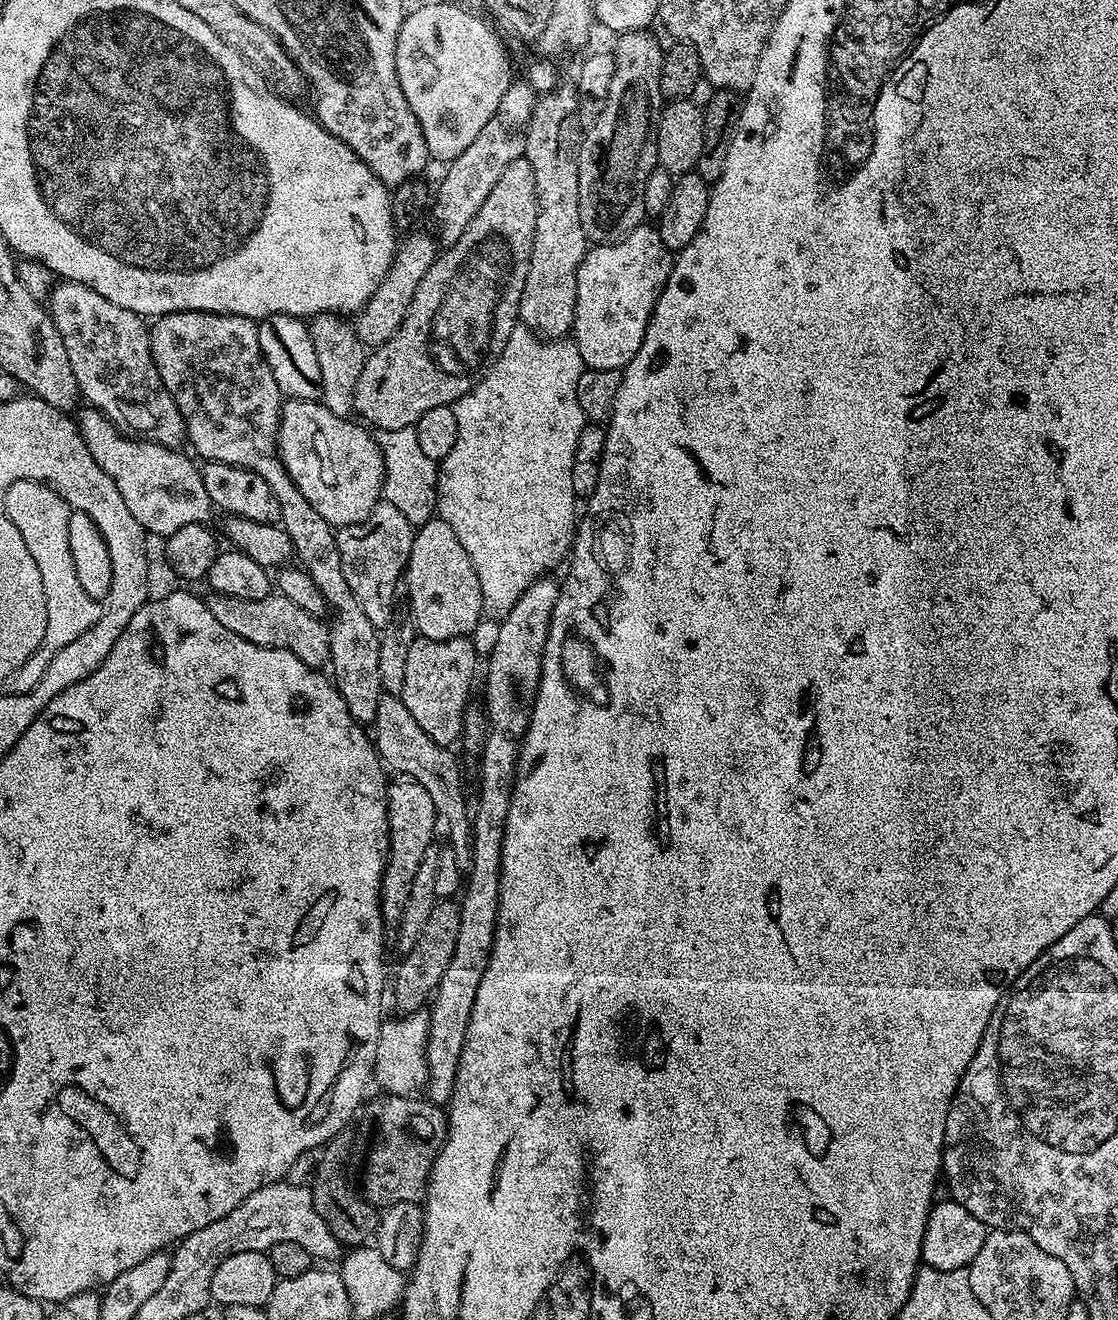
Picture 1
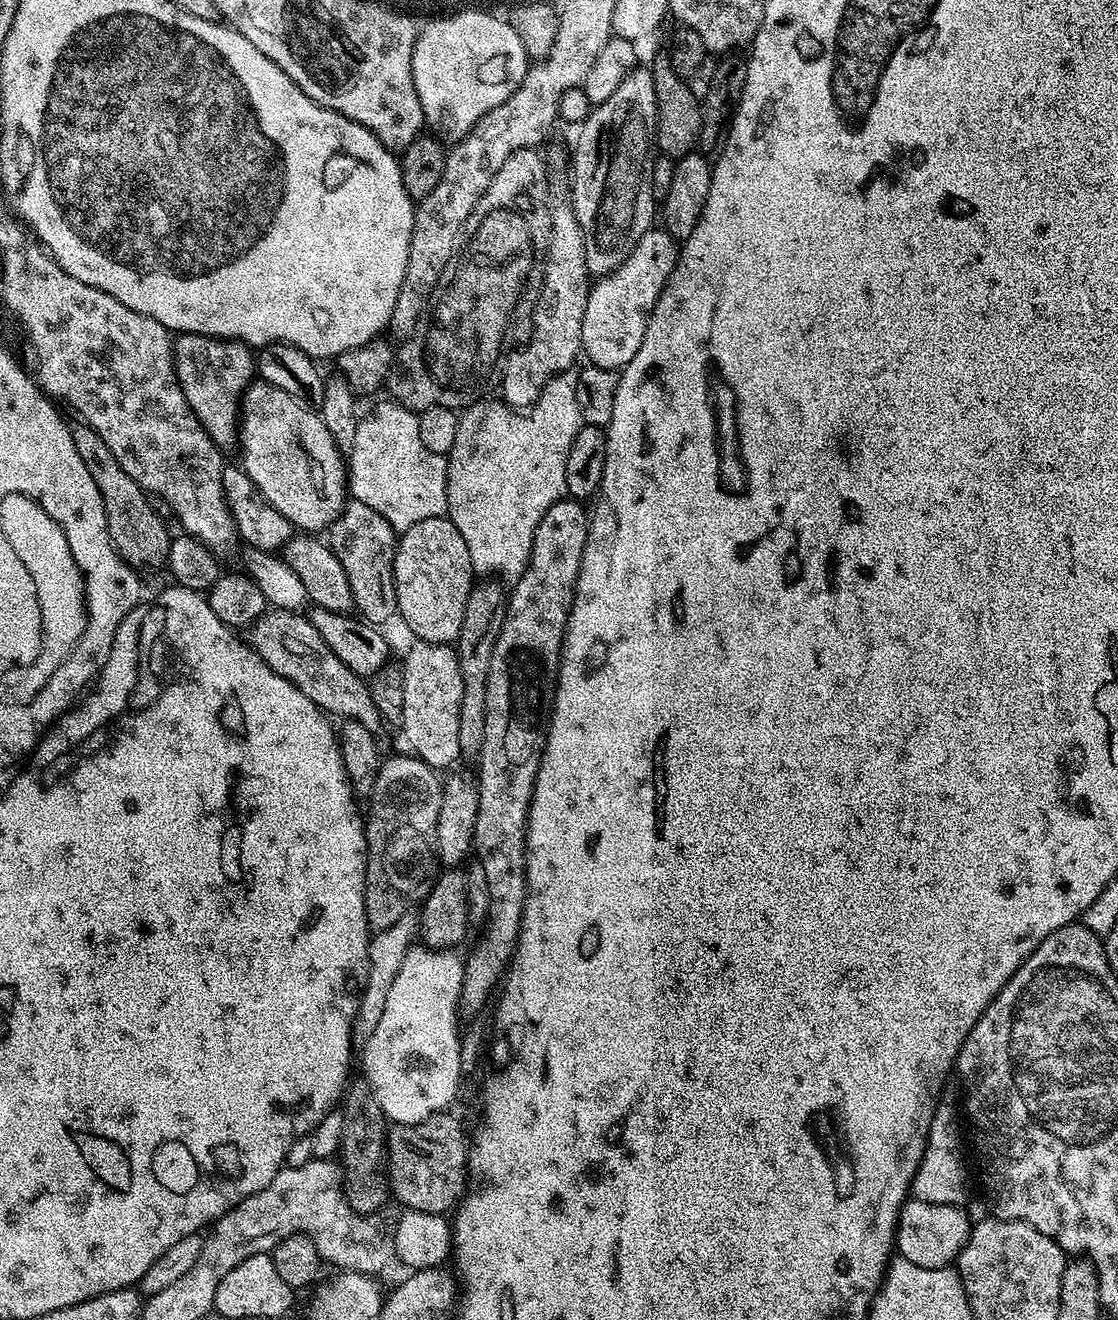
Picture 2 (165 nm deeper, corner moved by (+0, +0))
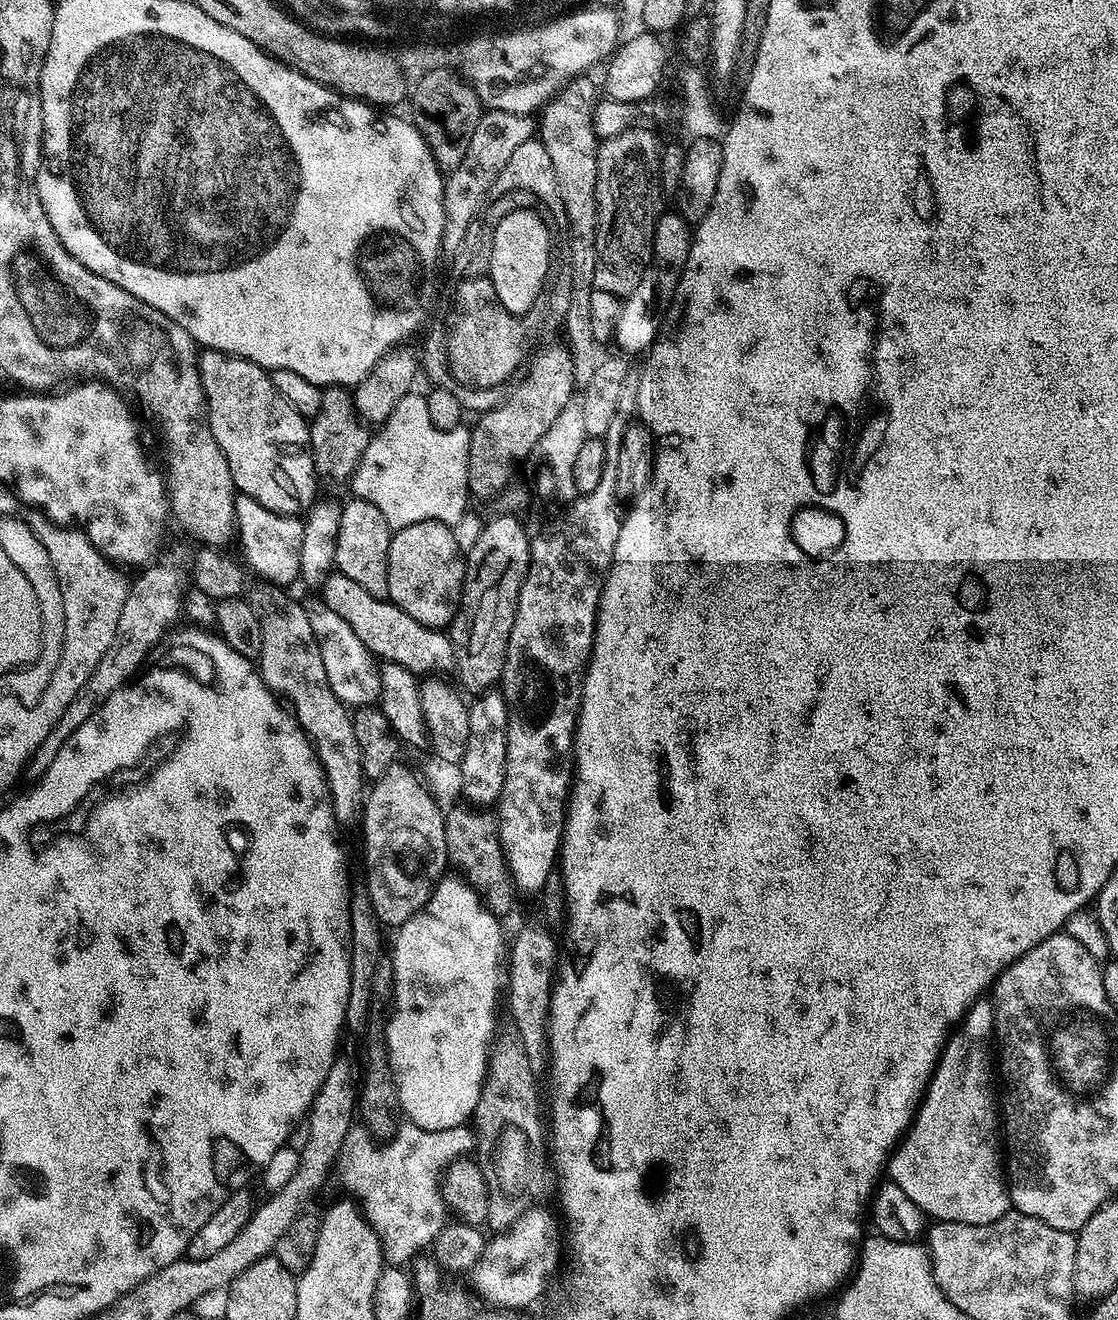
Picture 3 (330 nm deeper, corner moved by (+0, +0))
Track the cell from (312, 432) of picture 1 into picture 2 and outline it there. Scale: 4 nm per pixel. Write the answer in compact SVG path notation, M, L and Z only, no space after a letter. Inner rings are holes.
M262 379L245 388L242 399L240 401L240 413L238 416L238 449L244 455L242 467L244 473L254 482L254 486L266 498L266 502L270 502L270 506L274 506L274 510L278 510L278 514L282 514L282 518L286 518L292 524L293 529L299 530L304 534L320 534L325 531L331 524L340 517L346 503L346 462L342 457L339 448L336 447L334 438L330 438L330 430L326 430L326 426L322 422L322 418L311 408L302 407L294 398L290 398L290 394L286 394L286 390L278 390L278 386L267 384Z

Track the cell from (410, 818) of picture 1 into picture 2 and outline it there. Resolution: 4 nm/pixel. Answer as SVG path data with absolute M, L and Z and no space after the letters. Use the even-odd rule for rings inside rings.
M414 755L392 756L389 760L387 757L378 770L378 782L374 782L367 804L364 837L368 839L368 865L364 871L364 901L369 929L378 933L423 905L434 886L438 875L435 846L438 810L442 806L441 777L437 769Z

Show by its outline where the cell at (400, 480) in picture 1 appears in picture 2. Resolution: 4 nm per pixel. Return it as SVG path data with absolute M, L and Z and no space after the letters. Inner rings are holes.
M387 402L373 412L359 417L354 430L354 446L346 456L346 488L351 499L366 502L370 510L378 510L395 532L410 530L426 518L438 518L448 511L448 458L443 451L428 448L422 442L422 420L404 404Z

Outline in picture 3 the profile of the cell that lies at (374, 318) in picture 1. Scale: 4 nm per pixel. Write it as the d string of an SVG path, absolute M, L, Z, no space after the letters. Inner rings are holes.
M344 386L325 387L322 391L322 406L318 406L318 414L311 417L308 430L308 446L312 450L317 477L347 481L355 472L369 439L369 425L356 413L352 392Z

